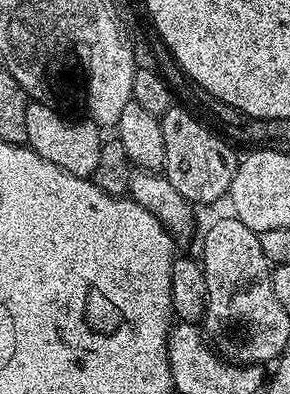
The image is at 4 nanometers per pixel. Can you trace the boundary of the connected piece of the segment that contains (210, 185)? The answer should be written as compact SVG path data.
M172 104L161 115L159 123L161 133L165 135L165 164L162 173L167 175L169 184L173 184L173 188L177 188L177 192L181 192L181 196L185 196L185 200L192 204L226 199L241 161L240 155L235 155L236 147L226 137L218 138L205 123L198 122L189 111L182 110L179 104Z

